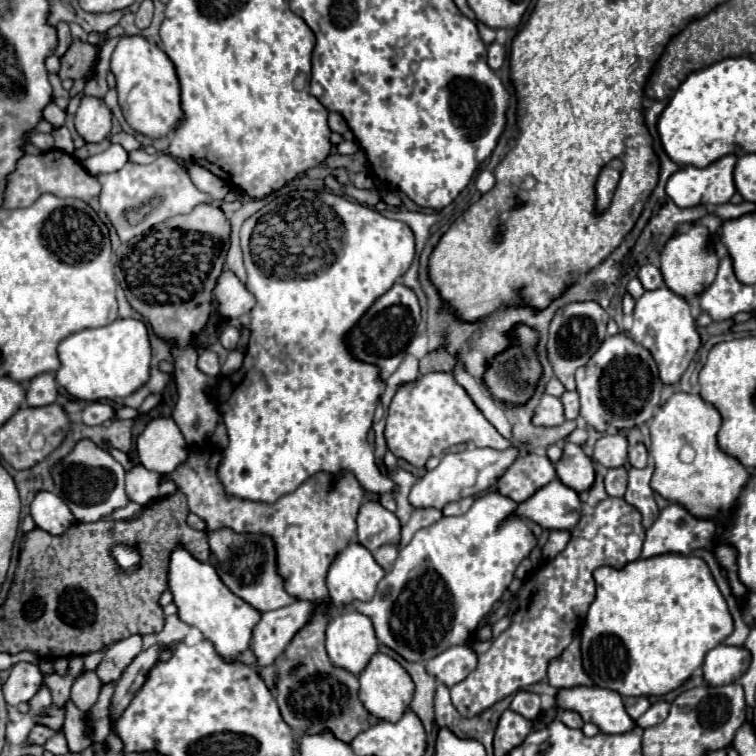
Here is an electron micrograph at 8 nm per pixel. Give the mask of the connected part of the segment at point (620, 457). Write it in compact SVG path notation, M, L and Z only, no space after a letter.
M605 435L595 443L593 459L601 463L603 467L623 467L627 463L627 437L617 435Z

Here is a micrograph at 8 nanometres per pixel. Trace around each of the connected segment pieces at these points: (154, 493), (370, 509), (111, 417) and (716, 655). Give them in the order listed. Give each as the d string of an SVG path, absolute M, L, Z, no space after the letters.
M143 465L133 467L127 473L127 495L131 501L139 505L149 505L153 499L159 497L159 473L147 471Z
M367 501L357 515L357 541L369 551L381 545L399 545L401 523L379 501Z
M87 403L83 409L85 425L103 425L105 421L115 421L115 409L109 403Z
M717 645L705 655L703 661L703 679L711 687L727 685L737 681L749 667L749 651L745 647Z

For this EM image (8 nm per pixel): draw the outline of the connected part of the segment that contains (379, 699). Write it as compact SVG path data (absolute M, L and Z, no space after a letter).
M375 653L365 671L359 675L359 683L359 697L365 709L377 719L397 723L397 719L401 719L401 715L405 715L409 709L409 699L413 699L413 679L409 679L409 675L405 675L405 669L389 655Z

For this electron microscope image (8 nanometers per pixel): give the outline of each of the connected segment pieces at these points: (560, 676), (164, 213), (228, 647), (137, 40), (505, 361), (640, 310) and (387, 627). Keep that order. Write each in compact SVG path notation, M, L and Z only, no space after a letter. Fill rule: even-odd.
M575 635L569 647L557 657L551 659L547 667L547 679L553 687L575 687L575 685L591 685L591 679L585 675L581 667L581 653L579 653L579 637Z
M161 155L159 159L155 159L149 165L137 165L137 163L127 161L123 169L119 169L115 173L97 175L97 179L99 179L101 187L103 187L101 195L99 195L101 211L107 215L107 219L115 227L121 241L129 241L131 237L147 231L149 227L153 227L153 225L169 219L169 217L189 213L193 207L209 201L209 195L199 191L193 185L189 173L179 163L175 163L175 159L169 157L169 155ZM149 201L151 201L149 215L145 215L145 219L141 219L141 223L131 225L127 221L125 213L131 211L131 209L139 209L141 205L149 205Z
M177 543L177 547L171 551L169 559L169 591L173 593L173 603L177 605L177 615L181 621L197 627L205 639L209 639L217 653L233 661L243 649L251 643L251 629L259 621L259 611L247 605L241 597L233 595L225 583L221 583L215 567L211 563L203 563L195 559L195 555L183 545Z
M121 37L111 57L111 71L117 77L119 105L127 123L149 139L163 139L173 133L181 115L181 87L171 59L145 37Z
M517 323L517 327L511 329L509 339L511 339L509 347L487 361L483 385L495 401L505 399L505 403L527 403L533 397L543 373L539 363L539 333L537 329L525 323Z
M667 287L645 291L635 303L633 317L635 317L635 323L629 335L651 351L655 363L659 365L659 375L661 375L663 385L679 383L689 363L693 361L697 349L701 347L701 337L697 333L695 319L691 317L689 303Z
M491 491L477 497L465 515L441 517L435 525L419 529L411 543L399 551L393 569L377 585L375 597L367 603L355 601L353 609L373 621L375 635L383 645L409 661L429 661L451 645L467 643L479 621L491 613L493 603L509 587L517 565L529 557L537 545L527 523L509 517L515 507L515 501Z

